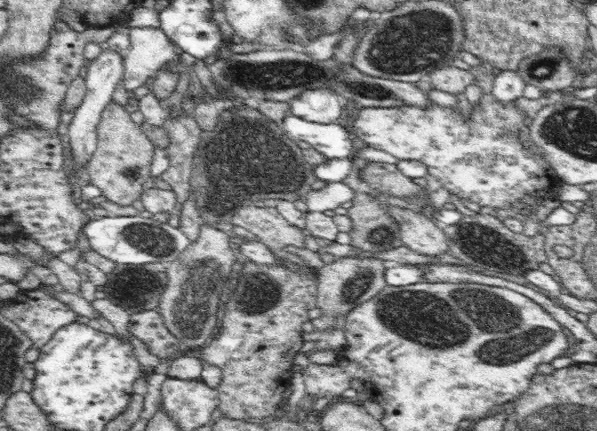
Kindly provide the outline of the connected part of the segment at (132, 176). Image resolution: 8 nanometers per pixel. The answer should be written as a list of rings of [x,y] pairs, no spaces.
[[[114,100],[106,105],[106,109],[102,111],[101,118],[96,126],[96,149],[87,161],[86,167],[88,175],[91,177],[89,183],[99,187],[102,195],[104,195],[107,200],[118,205],[132,205],[132,202],[141,196],[141,193],[144,191],[142,190],[142,185],[151,177],[150,168],[152,157],[154,157],[155,145],[152,144],[152,141],[148,140],[141,125],[136,124],[130,118],[130,115],[122,105],[118,105]]]

